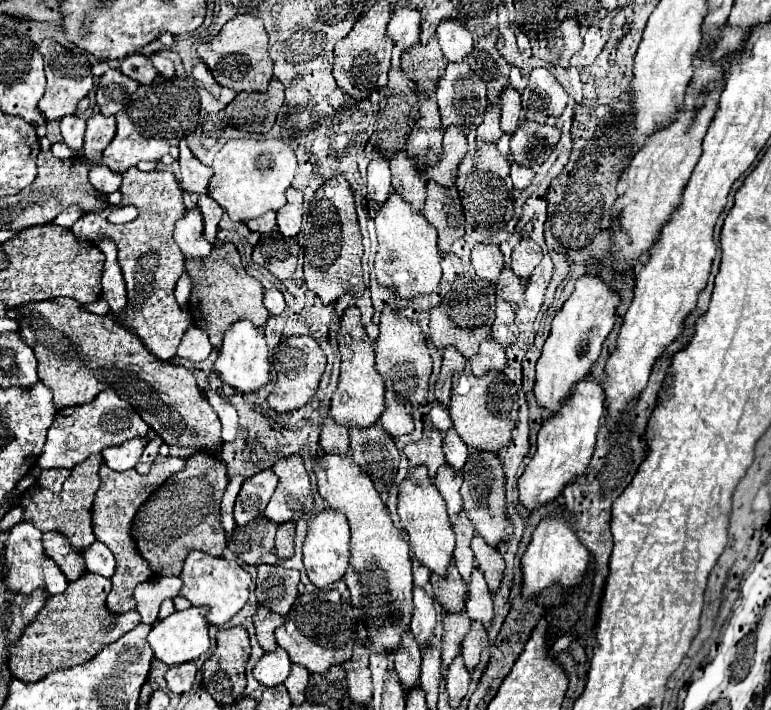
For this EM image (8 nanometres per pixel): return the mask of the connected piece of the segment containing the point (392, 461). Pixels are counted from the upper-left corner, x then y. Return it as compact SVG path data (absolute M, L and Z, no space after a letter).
M380 422L372 424L372 428L350 428L350 450L352 460L372 478L376 490L386 496L400 462L394 438L384 432Z

